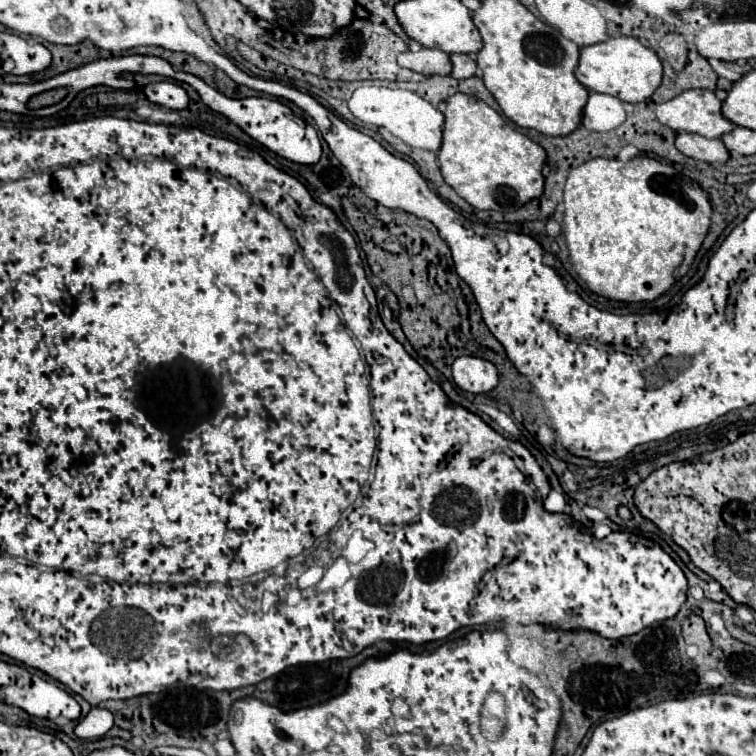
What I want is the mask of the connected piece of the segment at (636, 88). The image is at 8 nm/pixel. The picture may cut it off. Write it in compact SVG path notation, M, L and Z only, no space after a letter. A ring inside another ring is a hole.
M610 37L608 41L588 45L580 51L580 63L576 69L576 79L590 91L606 93L618 97L626 103L646 101L662 83L662 63L658 55L644 47L634 37Z

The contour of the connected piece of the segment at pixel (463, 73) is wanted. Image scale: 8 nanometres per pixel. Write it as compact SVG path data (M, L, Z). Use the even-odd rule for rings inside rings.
M450 55L452 59L452 77L454 79L468 79L468 77L474 77L476 75L476 59L472 55Z

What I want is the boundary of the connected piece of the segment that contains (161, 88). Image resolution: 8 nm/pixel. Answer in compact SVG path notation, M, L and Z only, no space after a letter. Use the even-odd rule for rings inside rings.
M160 81L160 83L152 83L144 89L146 97L166 109L186 109L188 107L188 93L172 81Z

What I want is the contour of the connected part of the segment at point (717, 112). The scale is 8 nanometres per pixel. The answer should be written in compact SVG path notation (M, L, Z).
M700 88L684 91L672 101L658 105L656 117L674 131L688 131L708 139L718 139L732 131L734 123L722 115L722 101L715 92Z

